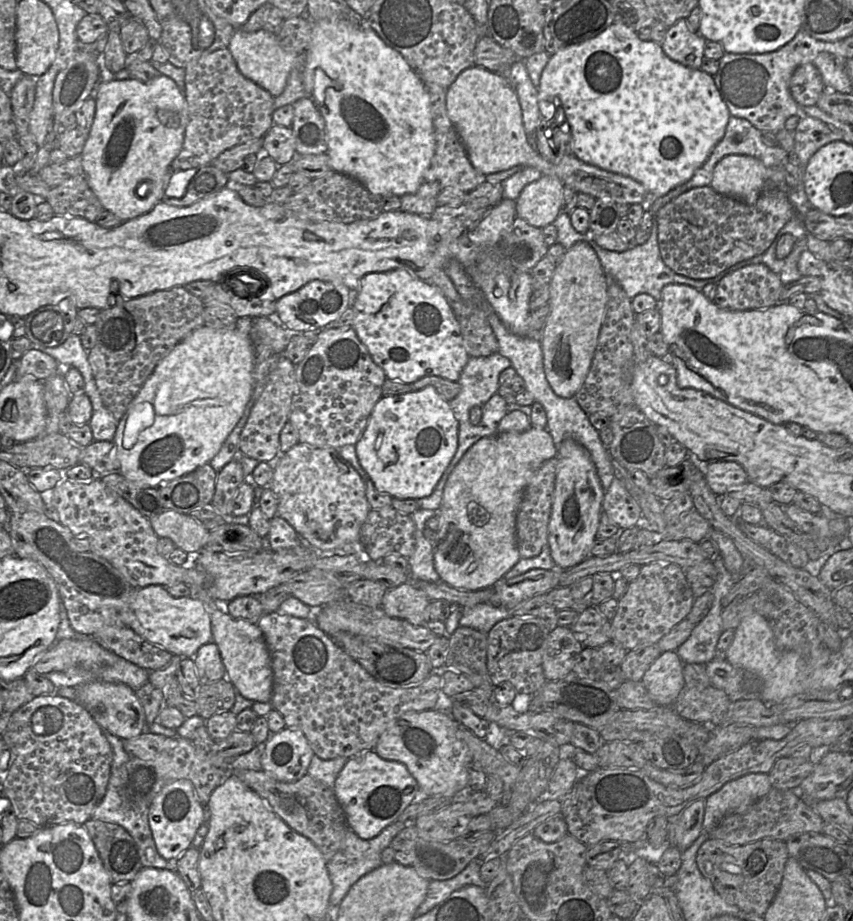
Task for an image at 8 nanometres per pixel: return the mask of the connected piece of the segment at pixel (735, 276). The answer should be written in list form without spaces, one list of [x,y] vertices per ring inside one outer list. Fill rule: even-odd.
[[[750,264],[723,277],[717,283],[714,304],[723,310],[763,310],[781,304],[779,275],[765,264]]]

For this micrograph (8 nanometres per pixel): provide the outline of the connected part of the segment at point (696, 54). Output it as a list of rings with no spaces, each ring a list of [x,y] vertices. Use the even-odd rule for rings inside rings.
[[[679,19],[666,32],[661,49],[671,60],[700,70],[707,40],[690,29],[686,19]]]

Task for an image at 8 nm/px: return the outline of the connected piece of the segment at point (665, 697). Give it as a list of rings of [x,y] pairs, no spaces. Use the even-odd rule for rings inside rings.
[[[676,651],[662,652],[645,672],[641,682],[660,706],[672,706],[685,687],[684,662]]]

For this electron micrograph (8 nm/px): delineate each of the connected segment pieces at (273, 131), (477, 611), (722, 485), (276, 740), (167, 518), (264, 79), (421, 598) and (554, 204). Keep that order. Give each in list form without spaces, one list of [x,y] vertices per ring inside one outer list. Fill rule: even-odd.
[[[273,125],[263,137],[262,150],[278,165],[294,160],[296,150],[291,127]]]
[[[478,603],[470,607],[462,607],[459,624],[487,634],[496,623],[513,615],[513,611],[505,607]]]
[[[718,460],[705,464],[704,475],[714,494],[725,494],[728,488],[742,485],[749,478],[745,469],[735,461]]]
[[[299,729],[271,734],[262,755],[263,771],[281,782],[296,782],[307,775],[314,752]]]
[[[166,510],[148,519],[159,538],[170,538],[177,548],[192,556],[203,549],[210,534],[204,525],[190,514]]]
[[[235,28],[234,34],[227,47],[231,52],[241,74],[268,91],[274,98],[285,89],[288,76],[296,65],[299,53],[284,49],[277,35],[260,29],[255,32],[245,32]]]
[[[413,580],[388,589],[383,601],[382,609],[392,617],[408,621],[414,626],[421,626],[431,621],[429,618],[429,604],[431,600],[420,589],[413,585]]]
[[[541,175],[541,177],[527,184],[516,199],[516,215],[532,226],[543,228],[554,222],[561,213],[563,200],[563,184],[556,177]]]

